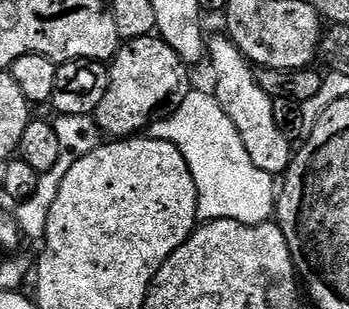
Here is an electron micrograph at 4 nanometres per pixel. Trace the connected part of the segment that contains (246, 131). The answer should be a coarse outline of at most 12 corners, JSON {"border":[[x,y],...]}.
{"border":[[222,32],[212,93],[252,164],[285,175],[292,142],[255,67]]}

